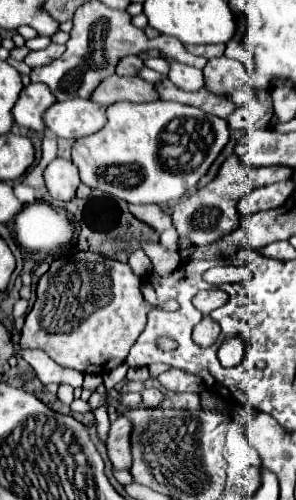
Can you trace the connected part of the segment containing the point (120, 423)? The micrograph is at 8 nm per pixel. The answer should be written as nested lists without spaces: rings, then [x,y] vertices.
[[[120,415],[116,421],[110,423],[106,449],[108,449],[108,457],[110,457],[110,461],[112,461],[116,471],[128,469],[132,465],[130,431],[132,431],[132,423],[124,415]]]

